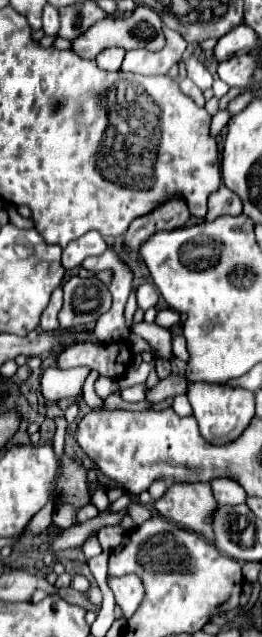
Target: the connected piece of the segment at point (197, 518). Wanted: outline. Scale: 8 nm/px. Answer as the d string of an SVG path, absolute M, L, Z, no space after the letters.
M173 484L161 500L155 504L157 514L163 518L207 536L209 542L215 540L213 526L209 524L211 514L217 510L217 500L213 496L211 484Z

